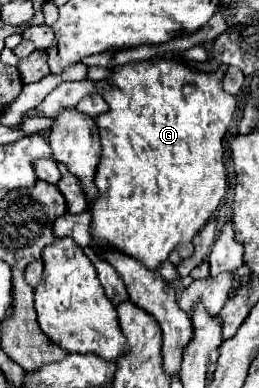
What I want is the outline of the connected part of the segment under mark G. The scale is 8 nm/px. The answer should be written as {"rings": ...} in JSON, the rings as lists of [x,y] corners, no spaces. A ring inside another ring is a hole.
{"rings":[[[179,59],[139,61],[113,69],[107,81],[113,81],[117,89],[103,97],[111,111],[95,119],[103,149],[93,179],[97,197],[89,205],[93,215],[91,247],[97,259],[107,261],[105,253],[113,249],[157,271],[169,253],[181,243],[191,243],[217,211],[227,187],[221,139],[235,113],[235,95],[221,89],[223,73],[225,67],[215,73],[195,73],[179,65]]]}

